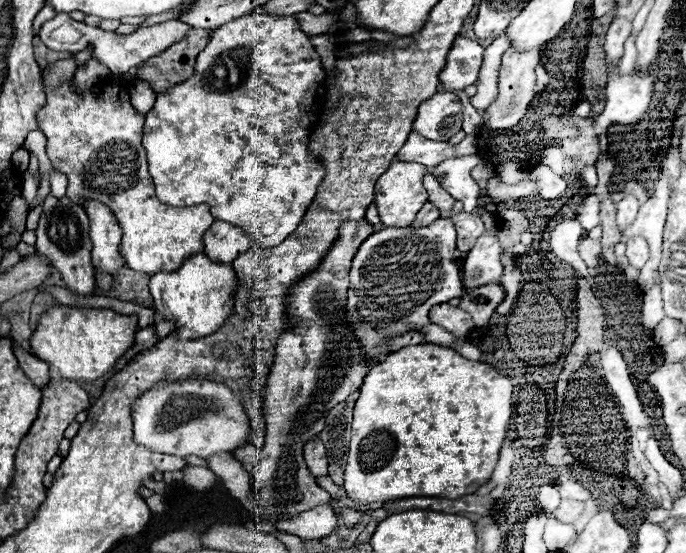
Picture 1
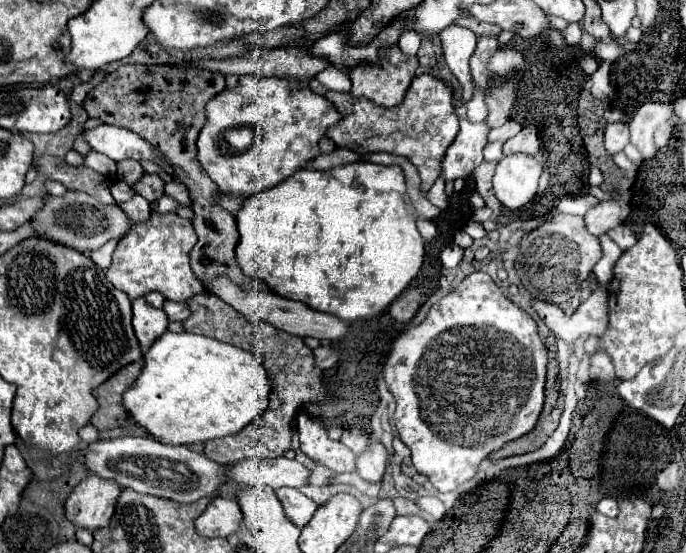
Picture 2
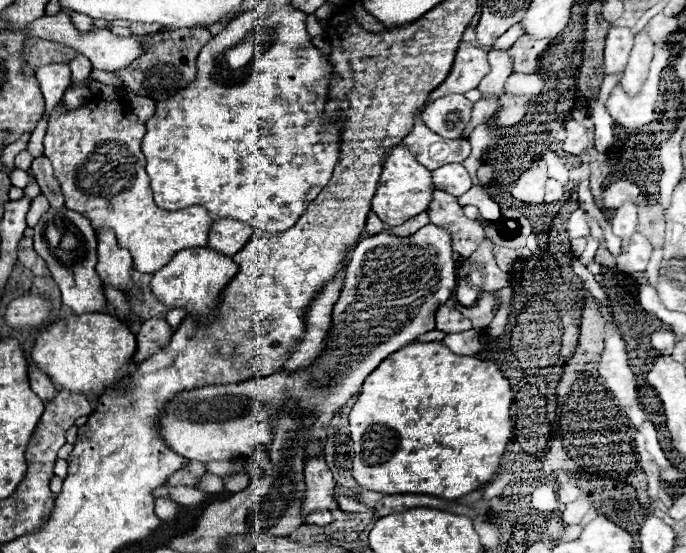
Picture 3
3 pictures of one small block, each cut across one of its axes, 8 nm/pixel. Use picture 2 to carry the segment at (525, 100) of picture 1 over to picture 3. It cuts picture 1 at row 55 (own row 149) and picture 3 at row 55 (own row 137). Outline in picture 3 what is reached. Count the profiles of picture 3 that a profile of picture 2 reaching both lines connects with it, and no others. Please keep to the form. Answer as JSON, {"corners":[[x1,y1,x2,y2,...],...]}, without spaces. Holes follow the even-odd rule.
{"corners":[[520,36,510,49,510,54,513,58,513,73,516,72,537,72,538,60,540,55,550,44,552,40,536,40,530,36]]}

